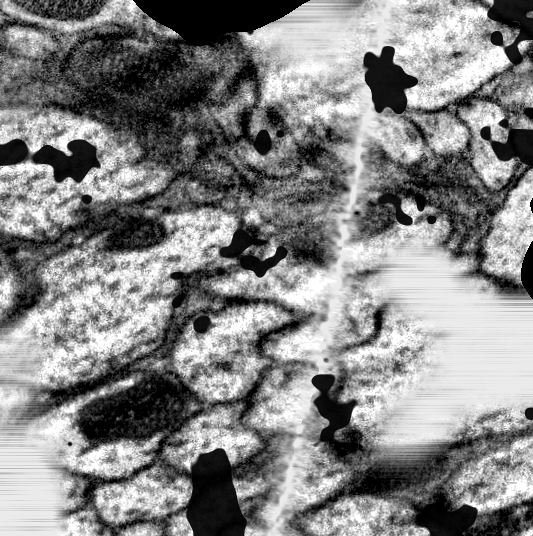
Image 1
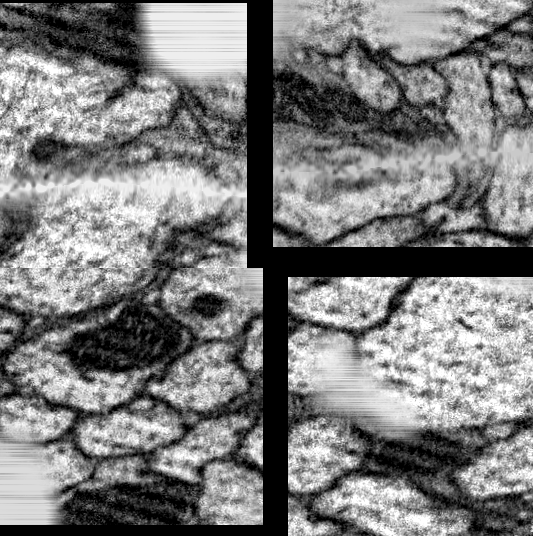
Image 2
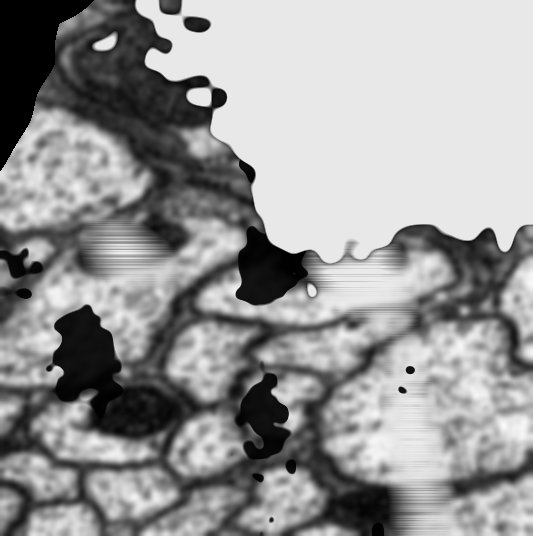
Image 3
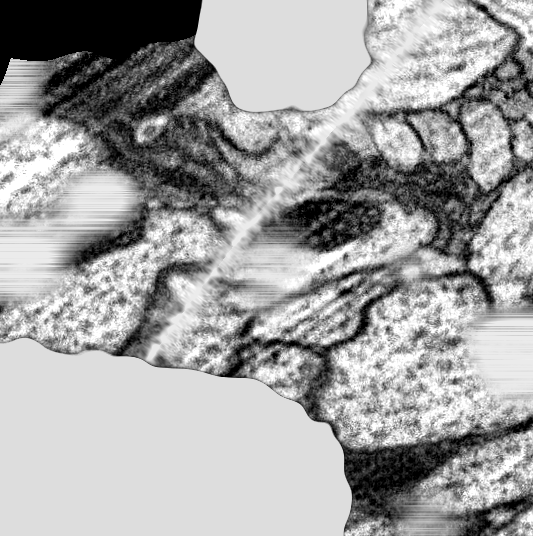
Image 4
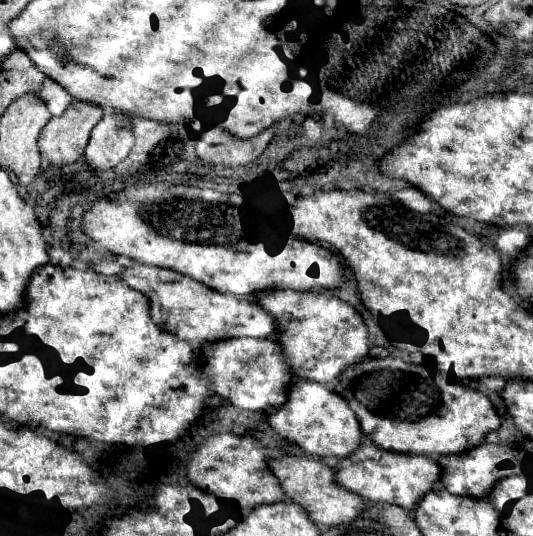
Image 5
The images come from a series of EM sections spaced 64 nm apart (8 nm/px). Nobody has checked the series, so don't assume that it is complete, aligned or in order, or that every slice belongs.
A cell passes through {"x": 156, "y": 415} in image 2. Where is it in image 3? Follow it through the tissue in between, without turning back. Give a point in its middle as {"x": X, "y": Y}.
{"x": 134, "y": 494}

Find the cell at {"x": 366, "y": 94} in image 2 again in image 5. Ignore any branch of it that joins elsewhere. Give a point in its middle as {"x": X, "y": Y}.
{"x": 111, "y": 140}

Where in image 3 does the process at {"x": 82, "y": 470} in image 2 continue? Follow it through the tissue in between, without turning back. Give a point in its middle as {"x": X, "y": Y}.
{"x": 73, "y": 529}

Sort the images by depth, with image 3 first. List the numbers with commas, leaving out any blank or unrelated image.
3, 5, 4, 1, 2

